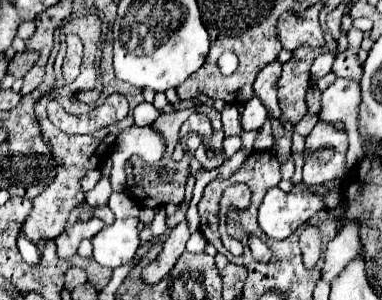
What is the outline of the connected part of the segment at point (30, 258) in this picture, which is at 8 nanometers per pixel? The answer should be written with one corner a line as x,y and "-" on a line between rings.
20,229
20,233
18,233
18,249
20,249
20,255
24,257
26,263
30,263
30,265
36,265
36,263
38,263
40,251
36,249
34,243
30,243
30,241
26,239
26,235
22,233
22,229

